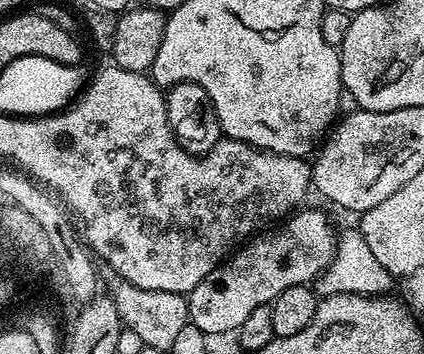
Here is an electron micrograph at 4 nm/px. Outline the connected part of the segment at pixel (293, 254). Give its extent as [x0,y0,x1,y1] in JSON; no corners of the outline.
[189,208,338,338]

